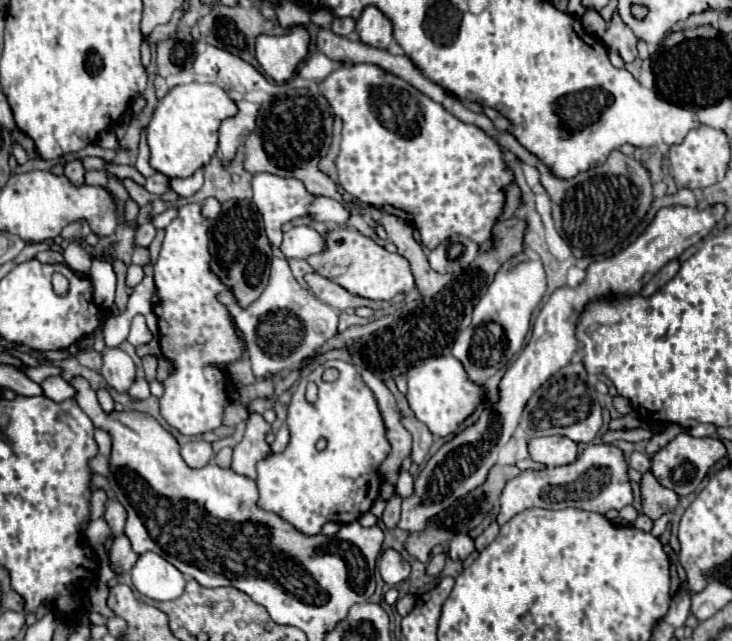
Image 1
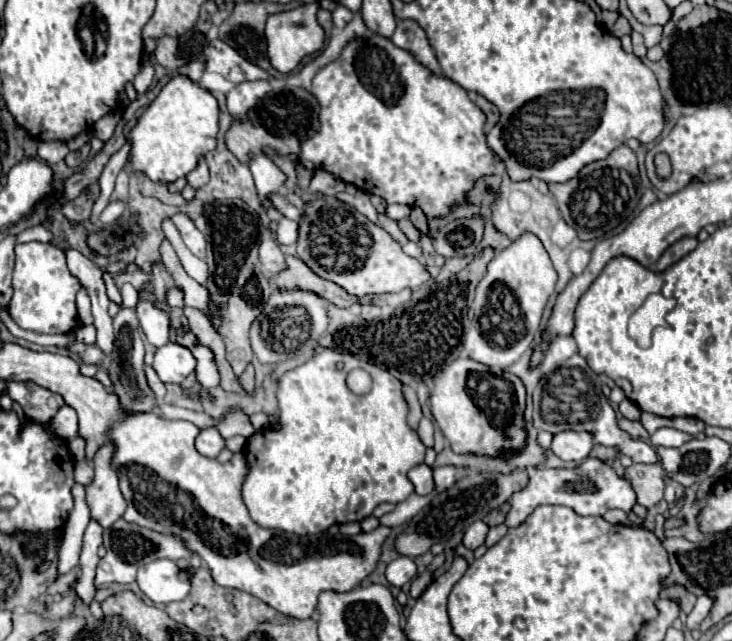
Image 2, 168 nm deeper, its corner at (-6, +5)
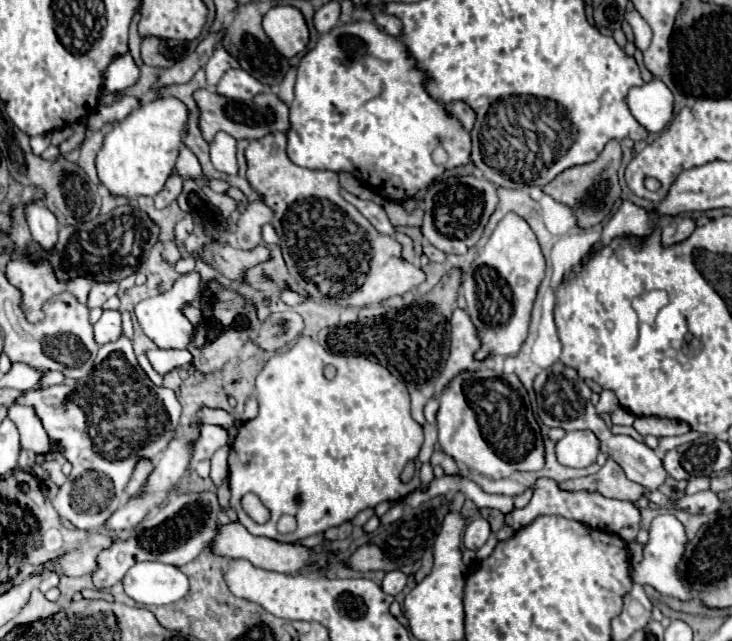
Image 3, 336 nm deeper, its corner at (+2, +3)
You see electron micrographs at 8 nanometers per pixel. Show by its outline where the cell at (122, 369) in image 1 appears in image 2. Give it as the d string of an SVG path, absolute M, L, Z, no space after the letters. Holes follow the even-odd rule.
M66 249L66 261L68 269L72 275L78 277L80 285L88 289L90 299L92 299L92 315L94 315L94 325L98 329L98 339L96 345L102 349L106 357L114 353L114 329L112 329L112 317L108 315L108 297L106 297L106 287L102 279L102 267L98 267L92 259L84 257L80 251Z

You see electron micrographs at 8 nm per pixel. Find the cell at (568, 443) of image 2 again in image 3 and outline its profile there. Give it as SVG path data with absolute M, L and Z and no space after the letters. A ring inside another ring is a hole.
M590 429L570 431L566 433L564 439L556 443L558 461L566 467L576 467L576 469L588 467L596 463L598 453L600 453L600 441Z

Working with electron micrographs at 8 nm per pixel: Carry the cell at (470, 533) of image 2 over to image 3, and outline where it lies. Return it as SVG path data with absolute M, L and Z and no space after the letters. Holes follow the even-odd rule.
M476 517L476 519L472 519L466 525L466 531L464 531L464 547L476 551L476 549L480 549L488 541L490 535L492 535L490 523L486 519L482 519L482 517Z

